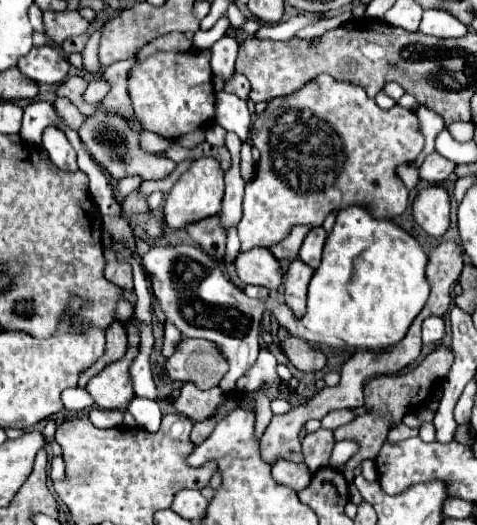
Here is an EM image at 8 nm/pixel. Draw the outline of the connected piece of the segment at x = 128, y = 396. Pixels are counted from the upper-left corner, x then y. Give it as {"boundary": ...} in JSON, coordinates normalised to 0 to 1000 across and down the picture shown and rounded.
{"boundary":[[[277,615],[266,619],[266,640],[266,672],[249,688],[224,695],[178,737],[212,779],[266,779],[283,752],[270,699],[291,676],[294,636]]]}

